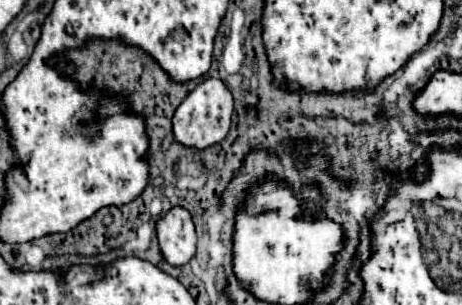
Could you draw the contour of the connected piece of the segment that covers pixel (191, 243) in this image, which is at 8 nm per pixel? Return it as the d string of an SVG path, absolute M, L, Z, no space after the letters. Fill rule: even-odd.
M174 207L158 221L158 241L170 265L186 265L196 253L196 231L186 209Z

